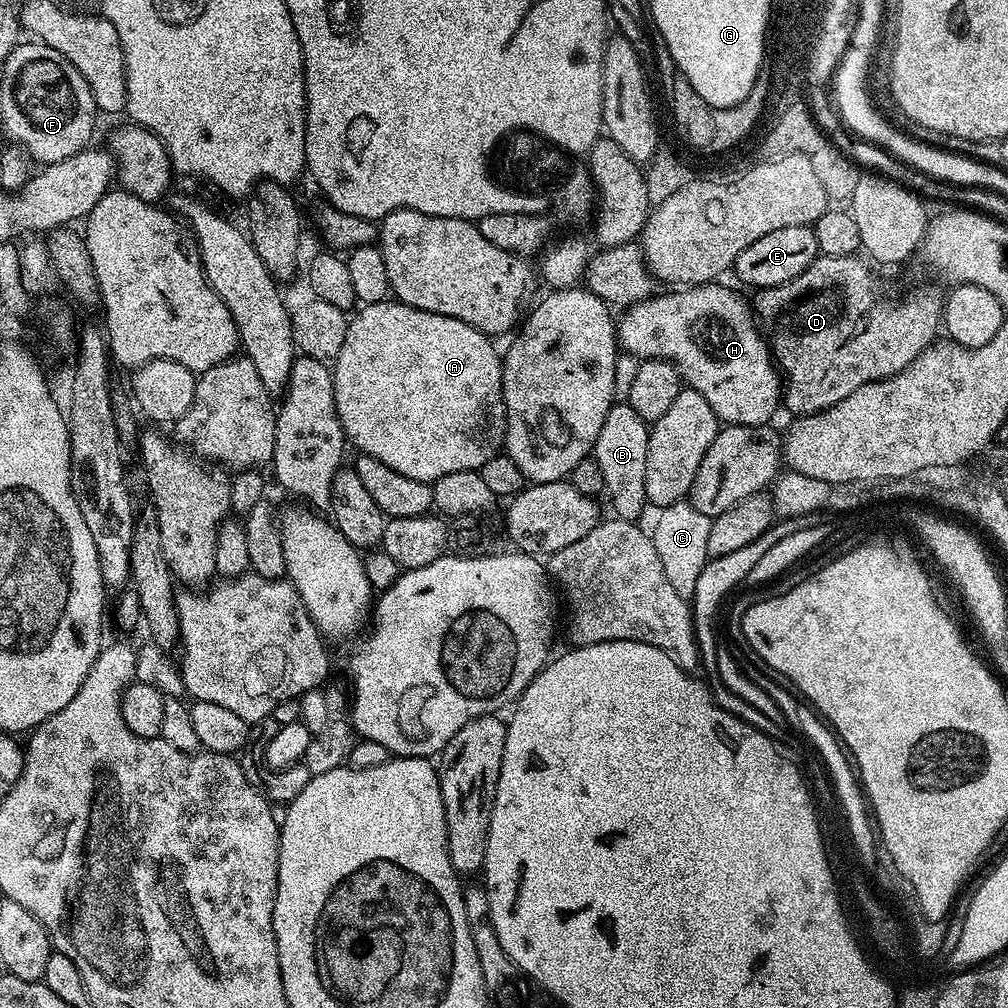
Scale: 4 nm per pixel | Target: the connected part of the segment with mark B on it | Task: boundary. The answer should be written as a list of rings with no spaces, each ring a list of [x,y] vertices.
[[[626,402],[613,403],[606,420],[593,444],[591,459],[598,462],[602,470],[604,492],[612,503],[617,517],[636,522],[642,508],[648,504],[646,498],[646,446],[648,445],[649,421],[644,420]]]

